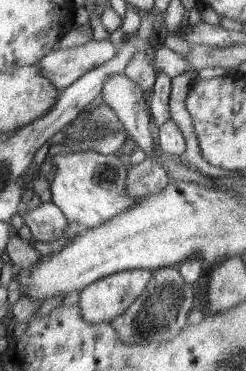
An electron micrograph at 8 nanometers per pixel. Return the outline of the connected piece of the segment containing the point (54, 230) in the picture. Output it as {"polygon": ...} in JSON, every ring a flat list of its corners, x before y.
{"polygon":[[52,202,41,203,26,211,23,218,30,227,33,240,53,241,66,235,68,219]]}

